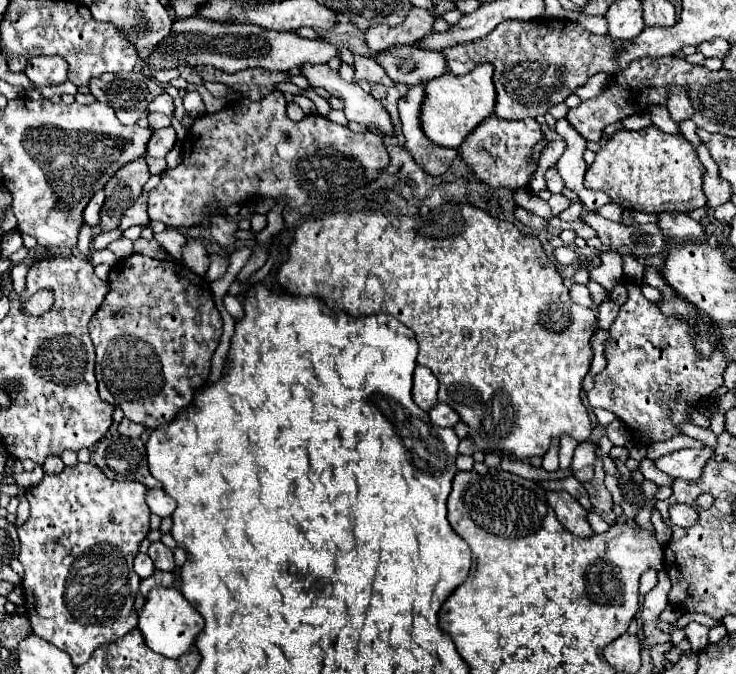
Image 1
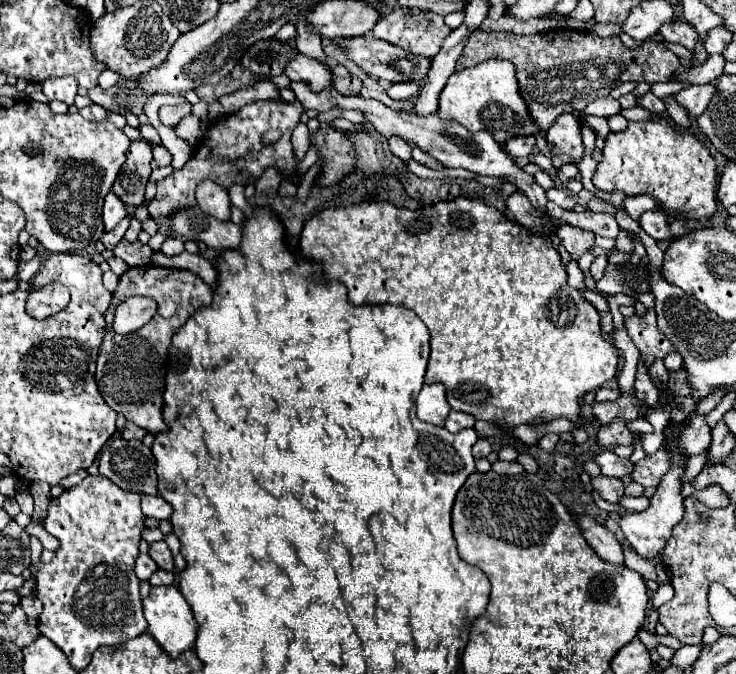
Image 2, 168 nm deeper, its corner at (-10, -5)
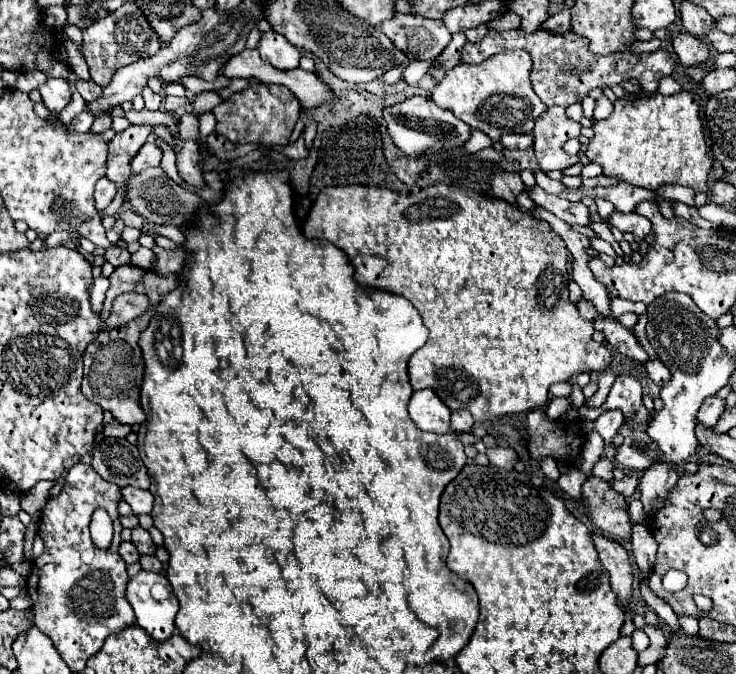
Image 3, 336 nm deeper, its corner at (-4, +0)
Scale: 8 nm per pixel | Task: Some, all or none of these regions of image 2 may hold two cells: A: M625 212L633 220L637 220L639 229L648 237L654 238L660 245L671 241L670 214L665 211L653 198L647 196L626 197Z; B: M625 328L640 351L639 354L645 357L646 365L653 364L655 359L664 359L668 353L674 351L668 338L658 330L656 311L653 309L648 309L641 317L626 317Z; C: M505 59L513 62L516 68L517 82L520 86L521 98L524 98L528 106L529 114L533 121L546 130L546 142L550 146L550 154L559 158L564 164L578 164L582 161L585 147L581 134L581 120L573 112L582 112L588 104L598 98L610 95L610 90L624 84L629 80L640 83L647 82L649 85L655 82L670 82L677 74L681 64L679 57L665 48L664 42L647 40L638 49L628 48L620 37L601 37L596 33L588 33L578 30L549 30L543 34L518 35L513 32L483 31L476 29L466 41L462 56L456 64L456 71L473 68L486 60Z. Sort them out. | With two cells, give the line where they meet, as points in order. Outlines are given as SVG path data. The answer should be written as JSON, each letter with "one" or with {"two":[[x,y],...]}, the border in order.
{"A":{"two":[[665,212],[647,210],[636,219]]},"B":"one","C":{"two":[[572,113],[565,112],[560,114],[545,129]]}}

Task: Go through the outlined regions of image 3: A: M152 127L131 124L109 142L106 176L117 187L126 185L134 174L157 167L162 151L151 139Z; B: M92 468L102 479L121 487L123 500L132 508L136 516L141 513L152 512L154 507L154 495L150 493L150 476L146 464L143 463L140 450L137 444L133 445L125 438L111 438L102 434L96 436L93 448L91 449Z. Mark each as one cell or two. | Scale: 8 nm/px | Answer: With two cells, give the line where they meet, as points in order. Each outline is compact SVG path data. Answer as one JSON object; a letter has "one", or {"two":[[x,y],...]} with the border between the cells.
{"A":{"two":[[150,137],[135,153],[129,163],[135,173]]},"B":{"two":[[121,488],[130,485],[148,490]]}}

